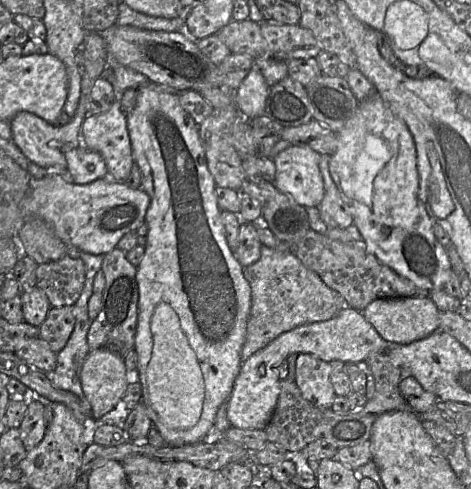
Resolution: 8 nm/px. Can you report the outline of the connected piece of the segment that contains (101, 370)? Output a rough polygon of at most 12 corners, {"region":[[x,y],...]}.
{"region":[[90,351],[81,371],[90,417],[99,421],[126,393],[123,356]]}

